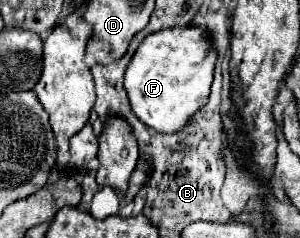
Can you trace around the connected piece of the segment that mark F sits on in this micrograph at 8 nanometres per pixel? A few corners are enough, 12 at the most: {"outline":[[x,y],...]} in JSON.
{"outline":[[203,32],[149,34],[125,72],[133,114],[181,132],[209,100]]}

